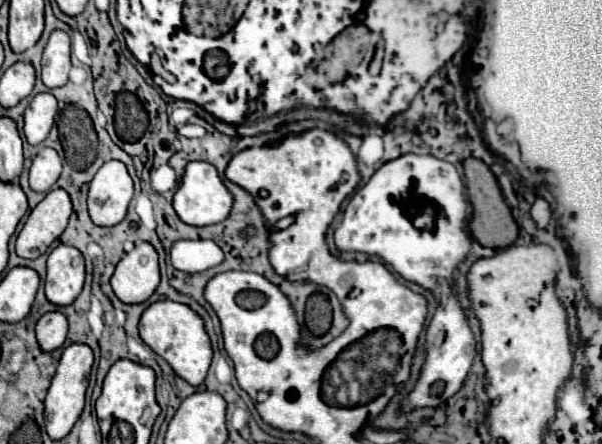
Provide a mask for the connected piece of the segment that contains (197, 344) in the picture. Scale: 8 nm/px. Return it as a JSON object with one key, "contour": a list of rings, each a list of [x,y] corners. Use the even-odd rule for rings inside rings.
{"contour":[[[167,300],[151,304],[139,320],[139,336],[157,356],[167,360],[175,376],[183,378],[191,386],[203,384],[213,358],[213,350],[203,320],[189,306],[179,302],[167,302]]]}

